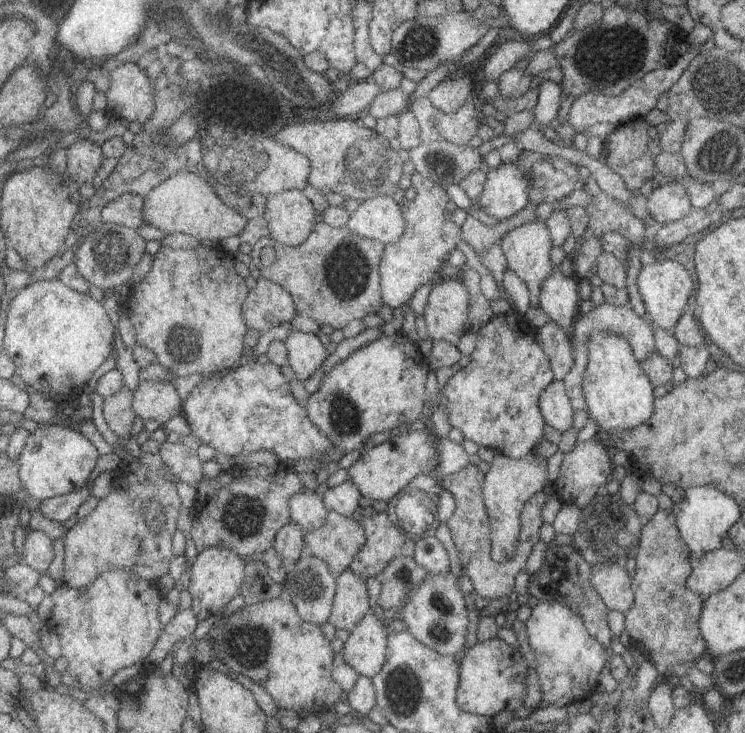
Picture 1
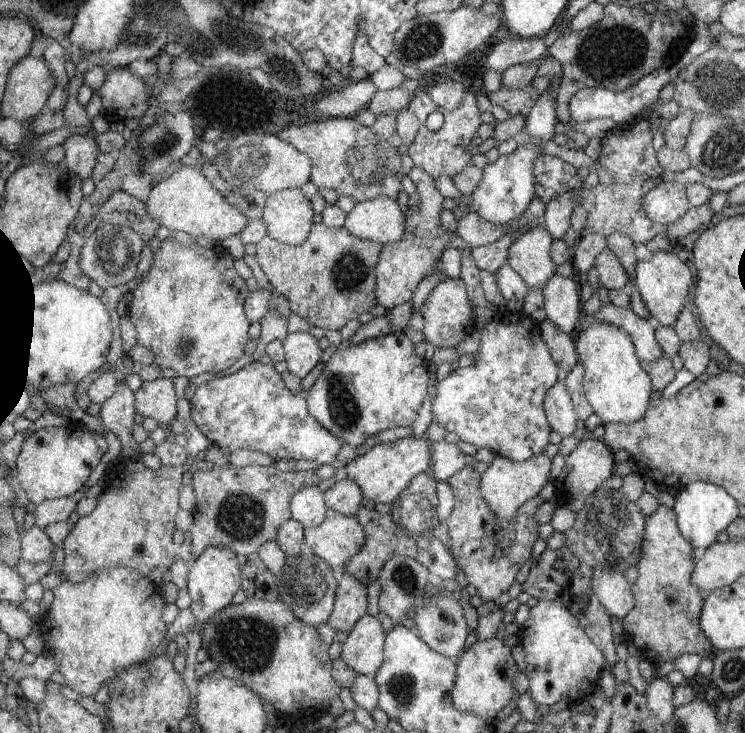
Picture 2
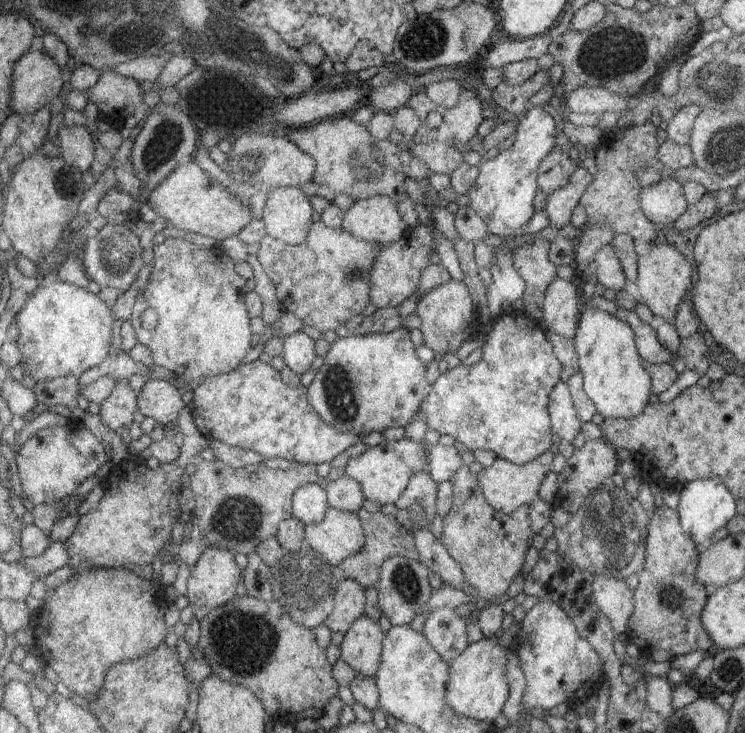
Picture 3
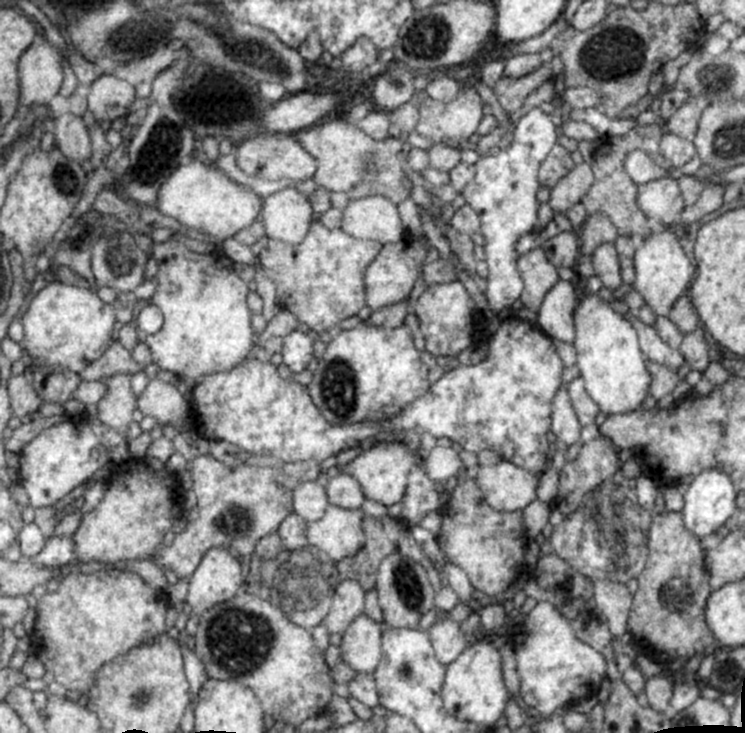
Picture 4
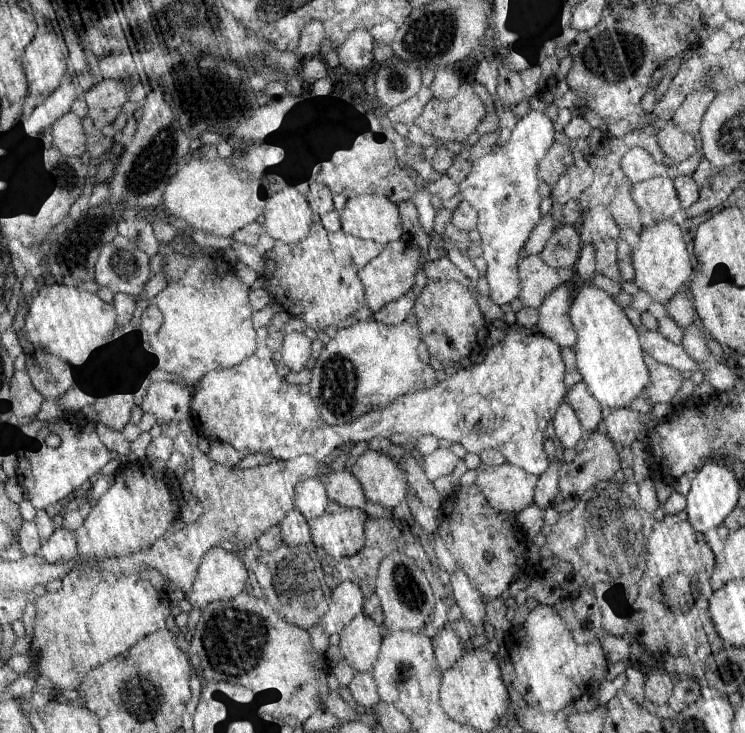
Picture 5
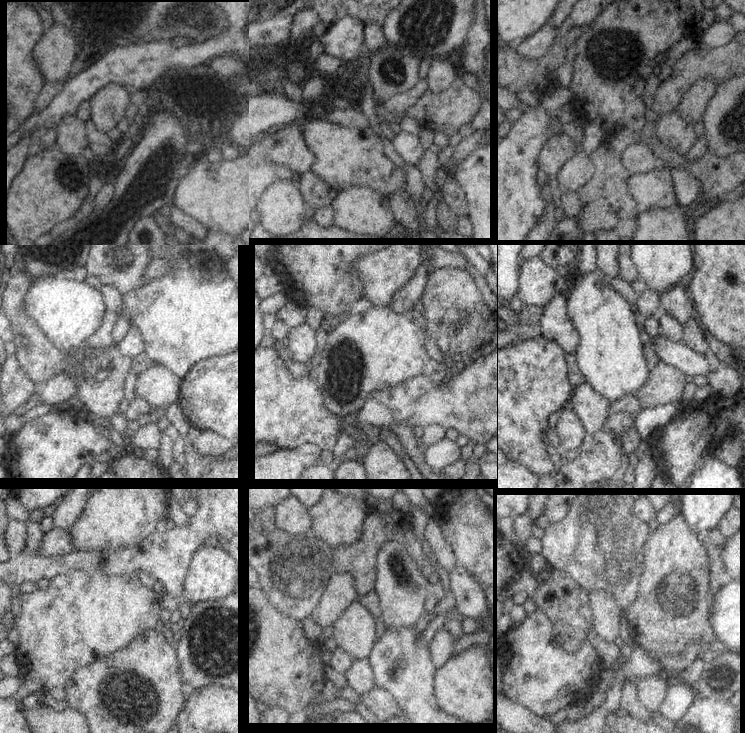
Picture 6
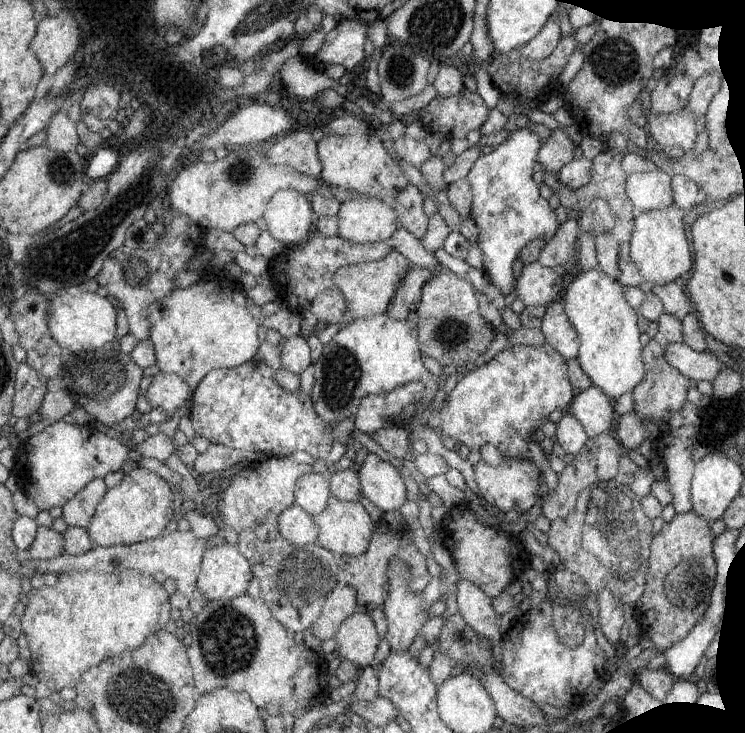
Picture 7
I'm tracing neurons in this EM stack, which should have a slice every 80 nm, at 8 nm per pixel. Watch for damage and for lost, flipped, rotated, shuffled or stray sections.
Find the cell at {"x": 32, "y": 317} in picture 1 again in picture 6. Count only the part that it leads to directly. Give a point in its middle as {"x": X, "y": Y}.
{"x": 70, "y": 311}

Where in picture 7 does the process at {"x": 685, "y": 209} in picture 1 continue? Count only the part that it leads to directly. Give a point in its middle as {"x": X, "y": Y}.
{"x": 648, "y": 192}

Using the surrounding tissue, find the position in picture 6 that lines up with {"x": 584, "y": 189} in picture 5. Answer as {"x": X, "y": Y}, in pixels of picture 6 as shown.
{"x": 585, "y": 184}

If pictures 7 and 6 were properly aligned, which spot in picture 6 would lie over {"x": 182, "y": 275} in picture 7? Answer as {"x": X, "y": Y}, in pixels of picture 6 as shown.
{"x": 172, "y": 264}

